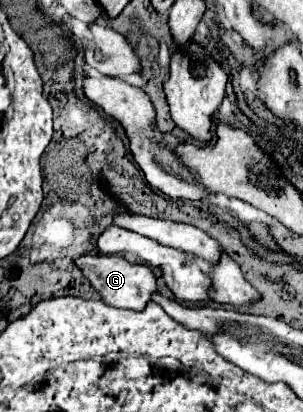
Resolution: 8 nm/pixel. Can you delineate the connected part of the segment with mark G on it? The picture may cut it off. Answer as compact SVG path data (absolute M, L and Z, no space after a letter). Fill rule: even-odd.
M82 255L74 263L90 281L92 289L100 295L100 299L112 307L140 311L150 301L150 295L156 291L156 277L152 275L150 267L140 263L132 265L122 255Z

